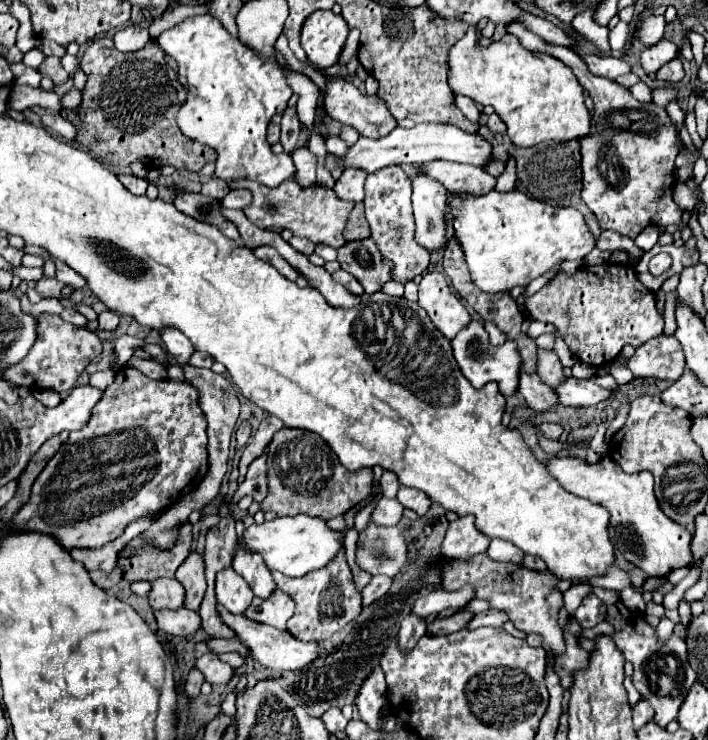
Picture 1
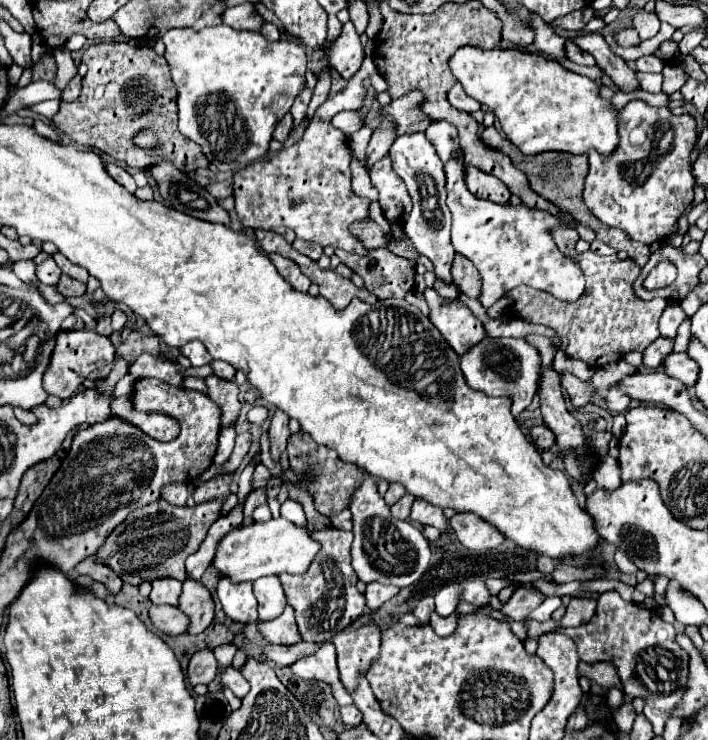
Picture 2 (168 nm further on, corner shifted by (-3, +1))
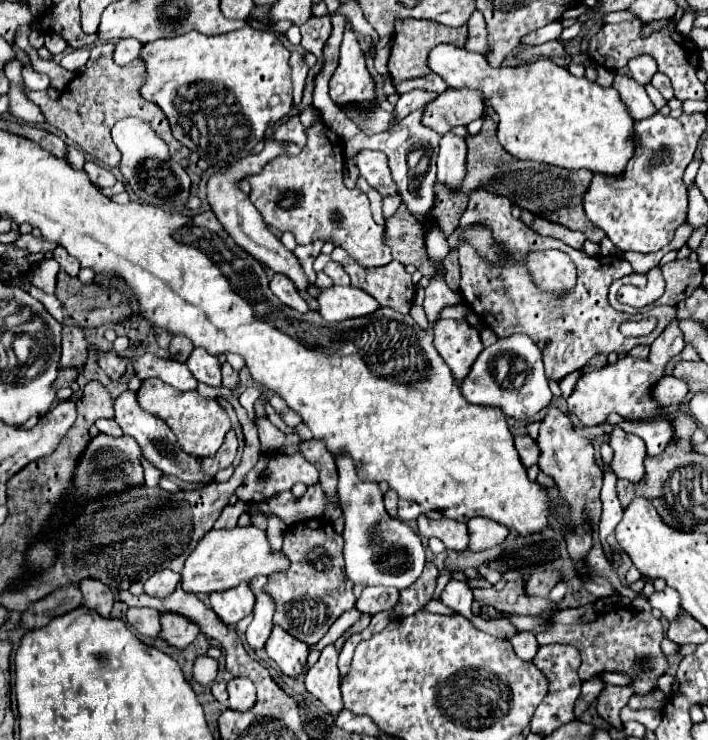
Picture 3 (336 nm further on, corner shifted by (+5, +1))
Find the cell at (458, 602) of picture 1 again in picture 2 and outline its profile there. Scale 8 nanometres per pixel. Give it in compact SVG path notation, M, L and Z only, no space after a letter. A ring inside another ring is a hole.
M470 579L470 581L462 581L460 585L462 585L462 589L464 589L464 595L462 595L464 601L474 603L474 605L478 605L478 607L484 607L484 605L490 605L492 609L500 609L500 607L502 607L502 601L498 599L498 595L492 595L492 593L486 589L484 581L480 581L480 579Z

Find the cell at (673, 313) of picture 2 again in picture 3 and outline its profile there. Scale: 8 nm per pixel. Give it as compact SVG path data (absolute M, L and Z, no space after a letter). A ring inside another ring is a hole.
M670 321L666 331L650 345L648 361L624 357L618 359L616 365L606 365L598 371L584 373L578 379L570 397L566 399L568 411L576 415L582 425L598 425L606 421L610 413L618 413L624 419L646 419L660 413L660 405L656 405L650 399L650 389L652 383L656 383L656 379L664 375L664 365L670 361L670 357L678 355L682 347L684 347L684 339L682 339L682 331L678 329L678 321Z

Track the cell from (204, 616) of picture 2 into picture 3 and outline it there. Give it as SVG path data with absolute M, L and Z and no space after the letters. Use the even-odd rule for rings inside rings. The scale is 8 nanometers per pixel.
M162 613L162 633L158 637L166 639L174 647L186 647L190 645L196 635L200 633L200 627L178 613Z

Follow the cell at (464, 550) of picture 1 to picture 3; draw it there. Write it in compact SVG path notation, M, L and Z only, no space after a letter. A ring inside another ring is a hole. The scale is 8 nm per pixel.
M484 517L468 519L466 527L468 527L468 537L470 537L470 543L468 543L470 551L492 549L500 545L506 539L506 535L510 533L504 525L492 523L490 519L484 519Z

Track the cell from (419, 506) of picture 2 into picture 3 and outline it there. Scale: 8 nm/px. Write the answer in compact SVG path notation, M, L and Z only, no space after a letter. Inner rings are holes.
M420 515L418 517L418 529L420 529L422 537L438 537L438 539L442 539L448 549L462 551L462 549L468 547L466 523L446 519L446 517L434 521L434 519L428 519L428 517Z

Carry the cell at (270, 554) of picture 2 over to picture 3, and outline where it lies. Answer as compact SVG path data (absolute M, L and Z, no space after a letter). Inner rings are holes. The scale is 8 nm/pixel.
M234 527L234 529L212 529L204 535L192 555L186 559L182 569L182 587L190 593L212 593L236 587L242 581L250 581L256 575L284 573L290 567L290 559L282 551L272 551L266 531L260 527Z

